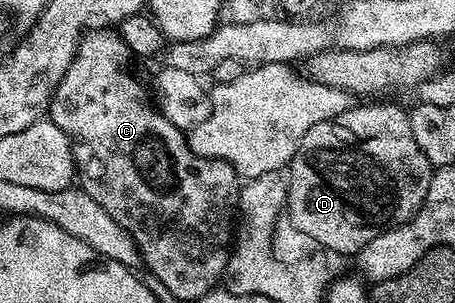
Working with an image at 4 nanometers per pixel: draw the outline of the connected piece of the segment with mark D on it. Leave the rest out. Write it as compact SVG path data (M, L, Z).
M361 103L356 106L355 111L338 115L336 121L315 123L315 127L311 127L303 135L292 161L287 166L287 184L289 186L289 204L287 208L289 218L292 219L299 231L311 235L311 239L315 239L318 246L330 254L350 253L350 255L356 255L361 252L363 246L371 243L371 239L383 235L389 229L394 229L400 225L408 225L413 220L414 215L423 207L423 203L427 199L427 191L431 187L435 167L427 159L427 155L423 155L423 151L419 151L419 143L415 143L415 135L411 135L408 112L404 108L401 110L397 105L377 104L381 103Z

